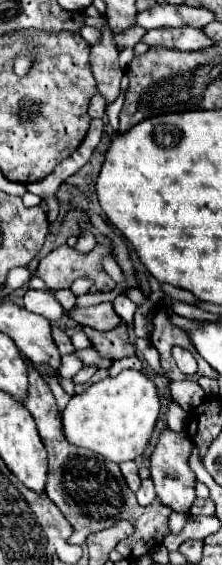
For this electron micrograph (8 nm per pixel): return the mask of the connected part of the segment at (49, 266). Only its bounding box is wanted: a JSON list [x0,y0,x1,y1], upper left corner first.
[34,244,116,292]

